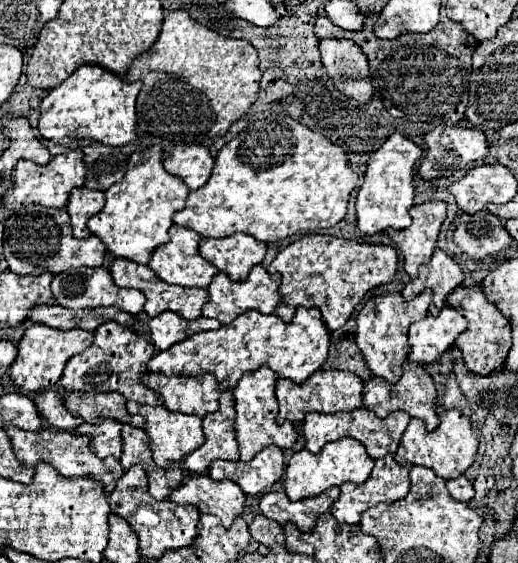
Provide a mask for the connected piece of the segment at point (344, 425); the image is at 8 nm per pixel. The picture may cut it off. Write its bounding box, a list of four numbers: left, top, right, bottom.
[302,408,410,458]

